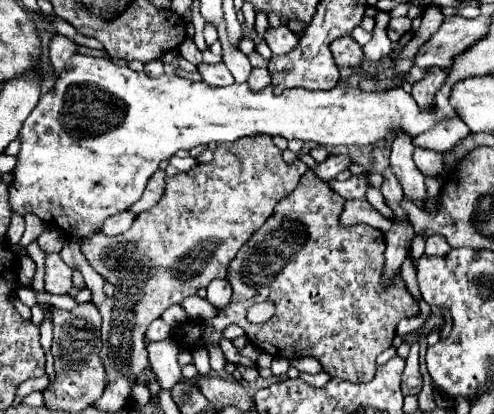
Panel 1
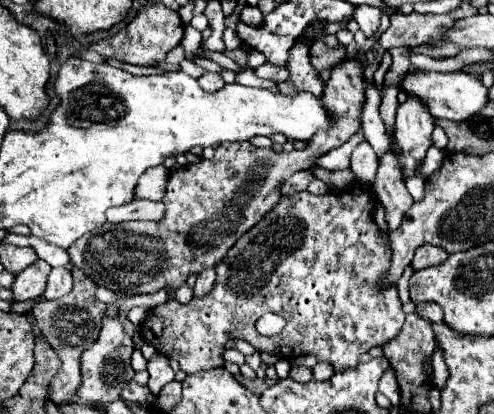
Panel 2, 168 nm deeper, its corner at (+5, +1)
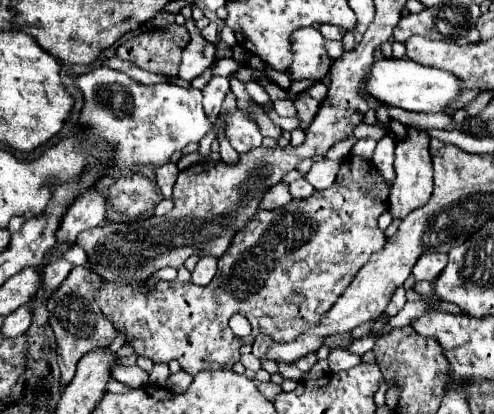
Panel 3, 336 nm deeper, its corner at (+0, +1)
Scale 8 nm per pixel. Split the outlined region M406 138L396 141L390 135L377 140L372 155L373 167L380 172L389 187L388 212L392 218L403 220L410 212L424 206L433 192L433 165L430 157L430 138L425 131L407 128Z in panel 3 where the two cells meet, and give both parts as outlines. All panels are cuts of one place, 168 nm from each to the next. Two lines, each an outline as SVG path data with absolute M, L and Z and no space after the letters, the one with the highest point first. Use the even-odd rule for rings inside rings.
M414 127L407 128L406 138L396 141L394 173L395 178L389 187L388 212L392 218L403 220L410 212L424 206L433 192L433 165L430 157L430 138L425 131L420 131Z
M384 135L381 140L377 140L371 159L373 167L380 172L380 175L386 181L388 187L391 187L395 178L393 168L395 160L395 146L396 140L390 135Z

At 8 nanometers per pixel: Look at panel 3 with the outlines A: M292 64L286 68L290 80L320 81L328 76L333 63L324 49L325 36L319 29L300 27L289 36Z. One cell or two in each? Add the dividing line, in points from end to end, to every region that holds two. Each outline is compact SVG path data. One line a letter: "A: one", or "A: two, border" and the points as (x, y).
A: one

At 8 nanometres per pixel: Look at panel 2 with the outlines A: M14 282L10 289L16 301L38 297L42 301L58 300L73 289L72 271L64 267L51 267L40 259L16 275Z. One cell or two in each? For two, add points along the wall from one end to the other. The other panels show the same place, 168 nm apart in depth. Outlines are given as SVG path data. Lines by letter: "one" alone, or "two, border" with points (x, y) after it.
A: two, border (52, 267), (47, 276), (46, 287), (39, 297)

